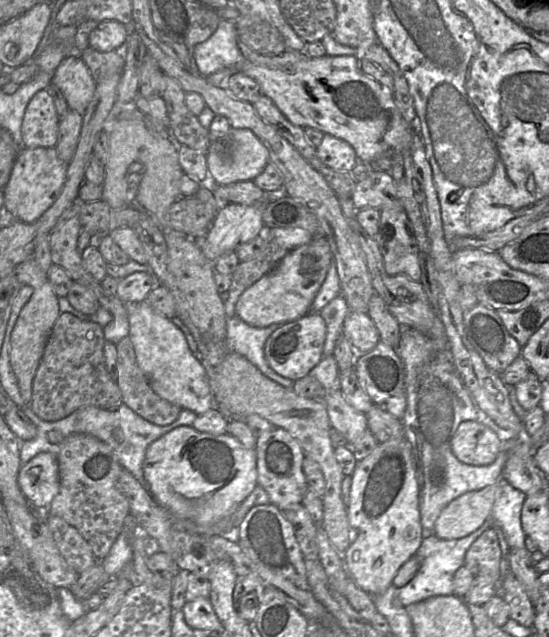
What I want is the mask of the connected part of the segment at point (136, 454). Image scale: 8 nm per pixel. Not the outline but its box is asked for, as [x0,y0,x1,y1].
[19,403,197,488]

